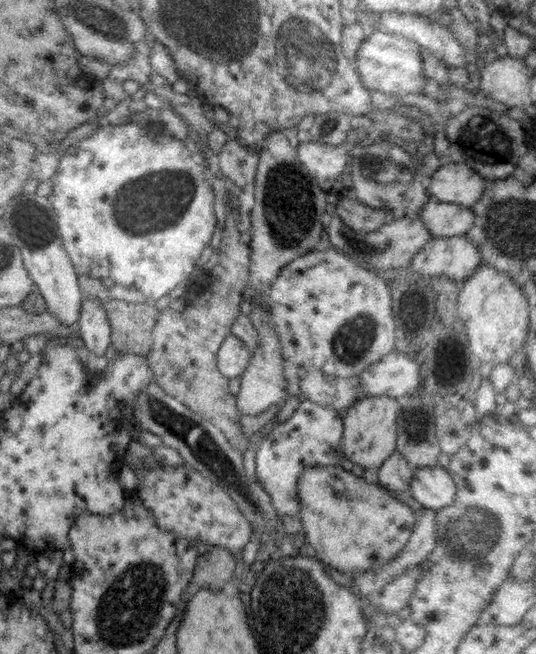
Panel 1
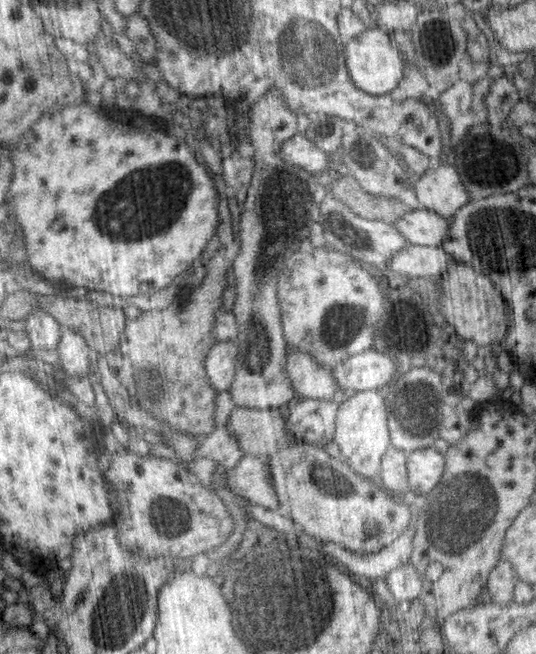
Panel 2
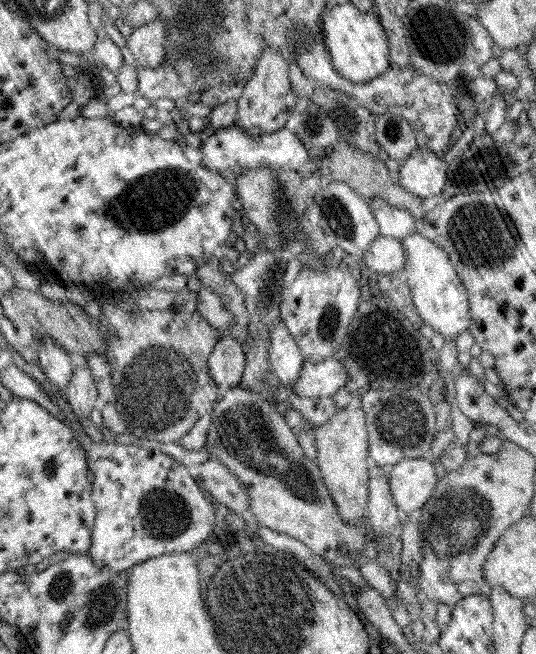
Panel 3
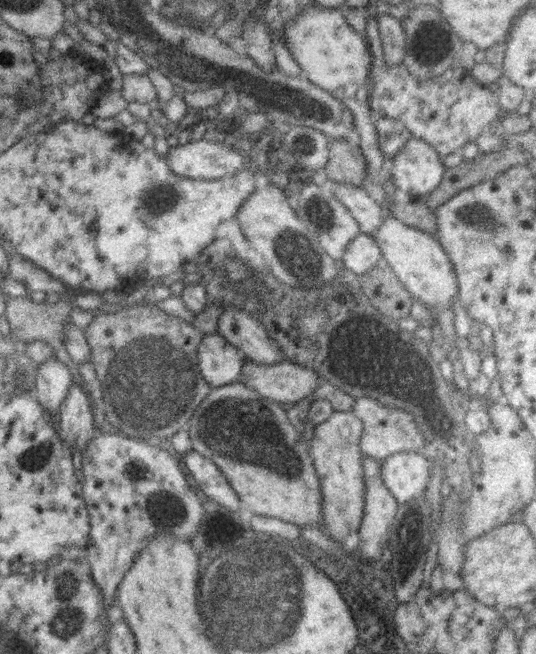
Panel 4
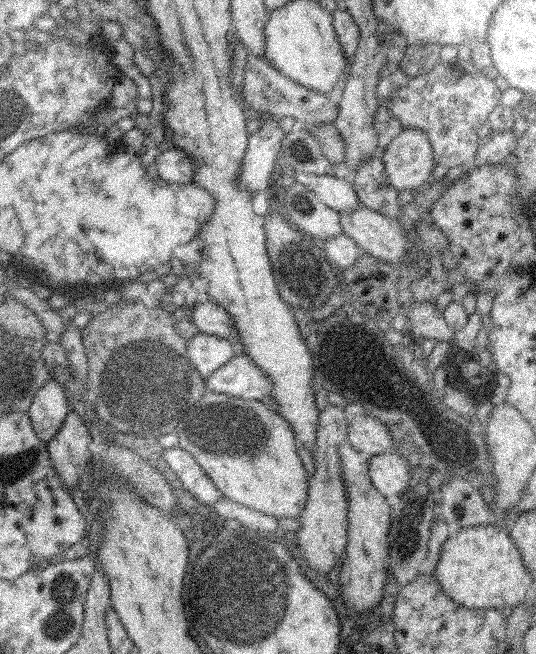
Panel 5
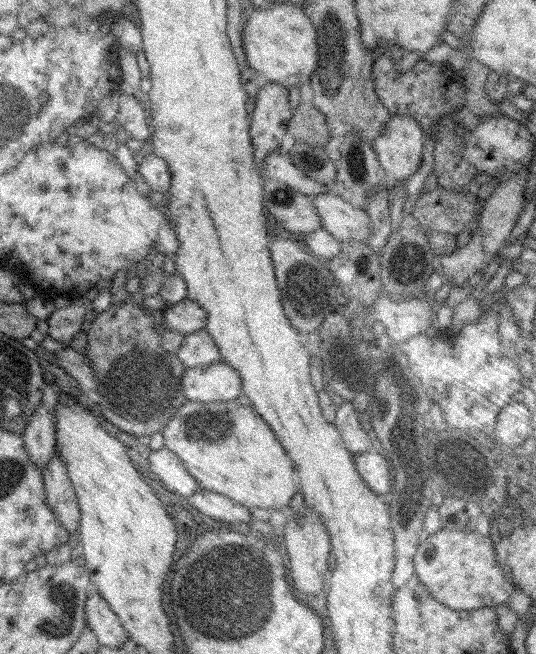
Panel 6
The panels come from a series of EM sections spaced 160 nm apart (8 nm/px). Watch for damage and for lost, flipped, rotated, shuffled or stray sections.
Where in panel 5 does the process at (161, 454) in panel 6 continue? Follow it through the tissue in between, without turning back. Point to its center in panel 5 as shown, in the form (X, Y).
(188, 470)

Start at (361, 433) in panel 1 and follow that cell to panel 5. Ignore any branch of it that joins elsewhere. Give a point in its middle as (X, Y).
(323, 536)

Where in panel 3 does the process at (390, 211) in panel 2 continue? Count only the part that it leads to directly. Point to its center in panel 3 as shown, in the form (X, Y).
(367, 177)

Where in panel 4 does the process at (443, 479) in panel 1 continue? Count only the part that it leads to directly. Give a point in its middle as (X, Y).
(406, 475)

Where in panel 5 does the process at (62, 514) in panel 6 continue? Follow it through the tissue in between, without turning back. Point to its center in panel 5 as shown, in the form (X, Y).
(71, 451)

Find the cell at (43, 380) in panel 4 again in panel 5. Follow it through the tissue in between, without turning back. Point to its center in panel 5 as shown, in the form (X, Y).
(49, 408)

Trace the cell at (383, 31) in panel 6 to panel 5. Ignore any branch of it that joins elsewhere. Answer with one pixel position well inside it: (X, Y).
(424, 11)

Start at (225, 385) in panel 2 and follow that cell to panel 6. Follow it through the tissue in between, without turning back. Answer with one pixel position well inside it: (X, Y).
(198, 350)

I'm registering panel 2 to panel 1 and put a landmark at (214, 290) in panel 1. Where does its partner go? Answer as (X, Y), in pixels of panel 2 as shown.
(209, 291)

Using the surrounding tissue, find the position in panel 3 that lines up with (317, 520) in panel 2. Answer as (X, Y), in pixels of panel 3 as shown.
(309, 536)

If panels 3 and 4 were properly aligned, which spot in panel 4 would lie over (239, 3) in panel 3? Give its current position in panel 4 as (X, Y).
(235, 9)

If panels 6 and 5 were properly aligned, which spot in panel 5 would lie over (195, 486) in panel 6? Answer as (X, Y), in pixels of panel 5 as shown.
(195, 486)

